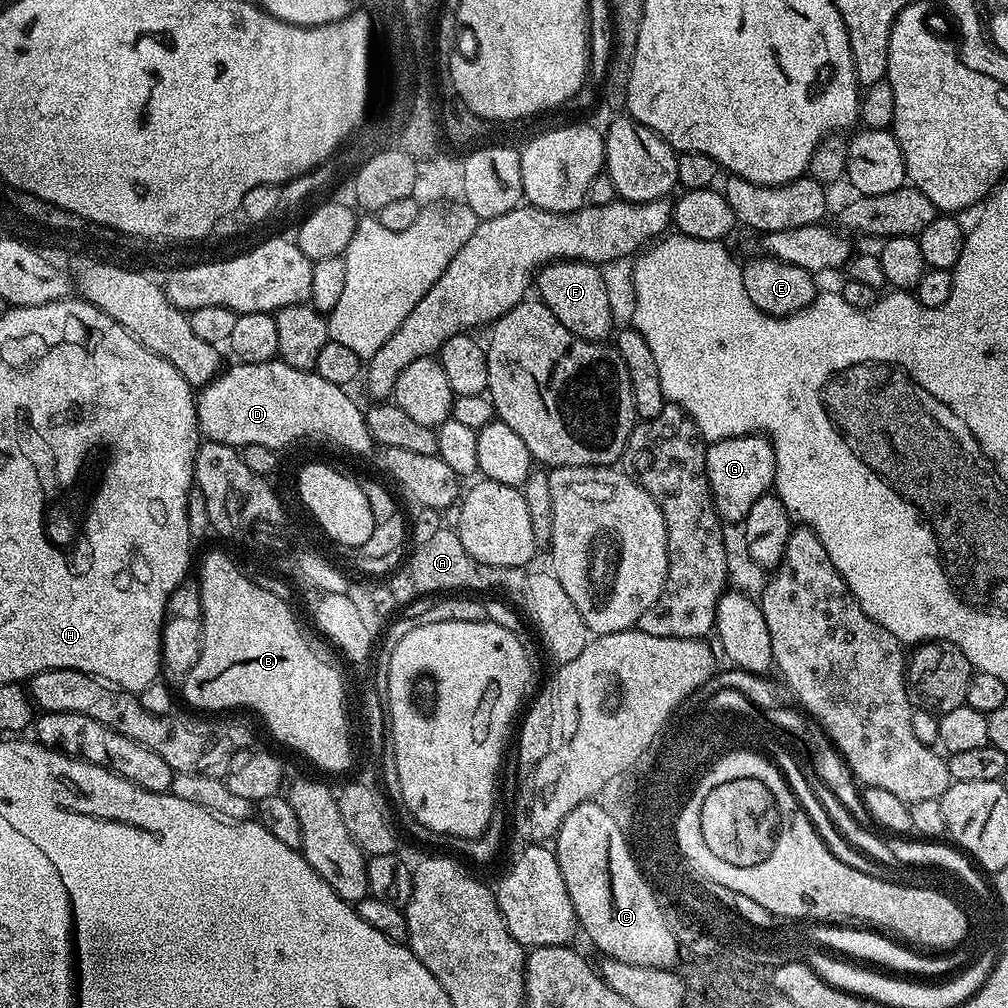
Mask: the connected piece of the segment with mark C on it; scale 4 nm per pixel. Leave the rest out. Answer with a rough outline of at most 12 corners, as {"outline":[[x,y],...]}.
{"outline":[[611,811],[554,837],[581,933],[607,959],[682,952]]}

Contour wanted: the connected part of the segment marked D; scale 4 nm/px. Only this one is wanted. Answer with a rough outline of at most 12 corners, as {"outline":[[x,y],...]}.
{"outline":[[283,362],[199,389],[205,441],[283,450],[374,448],[341,385]]}

